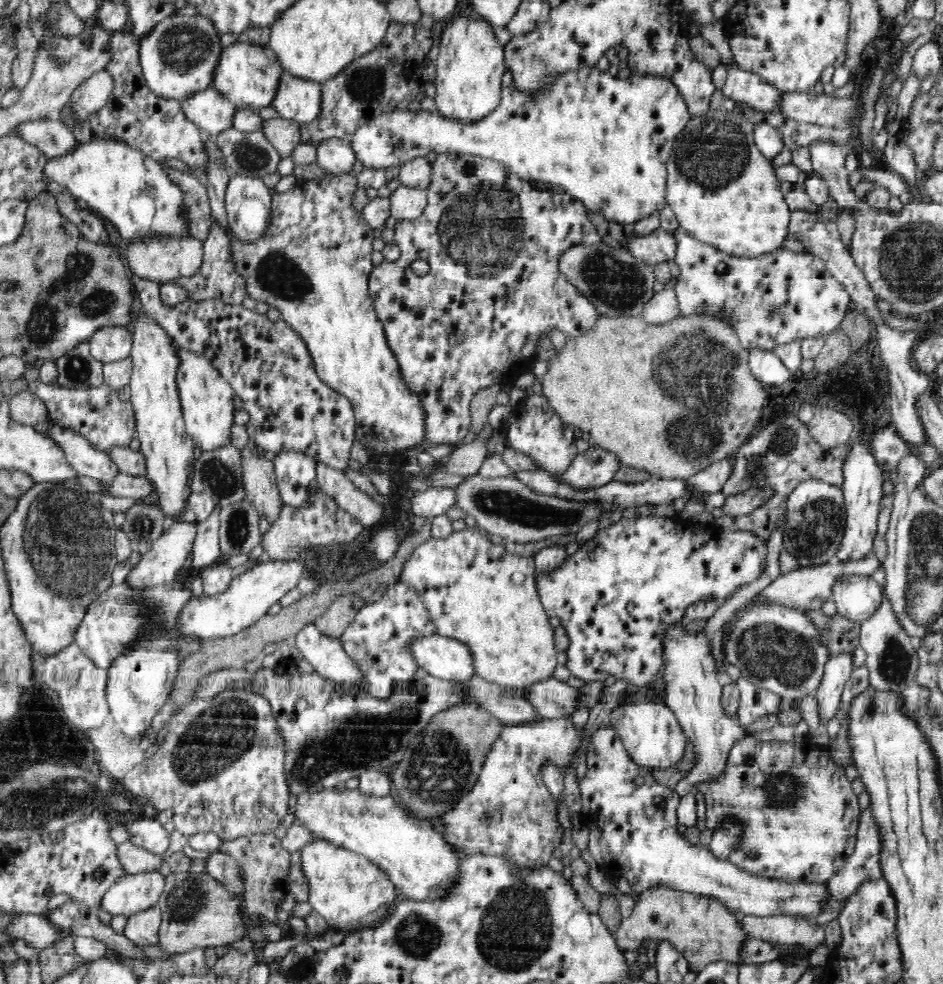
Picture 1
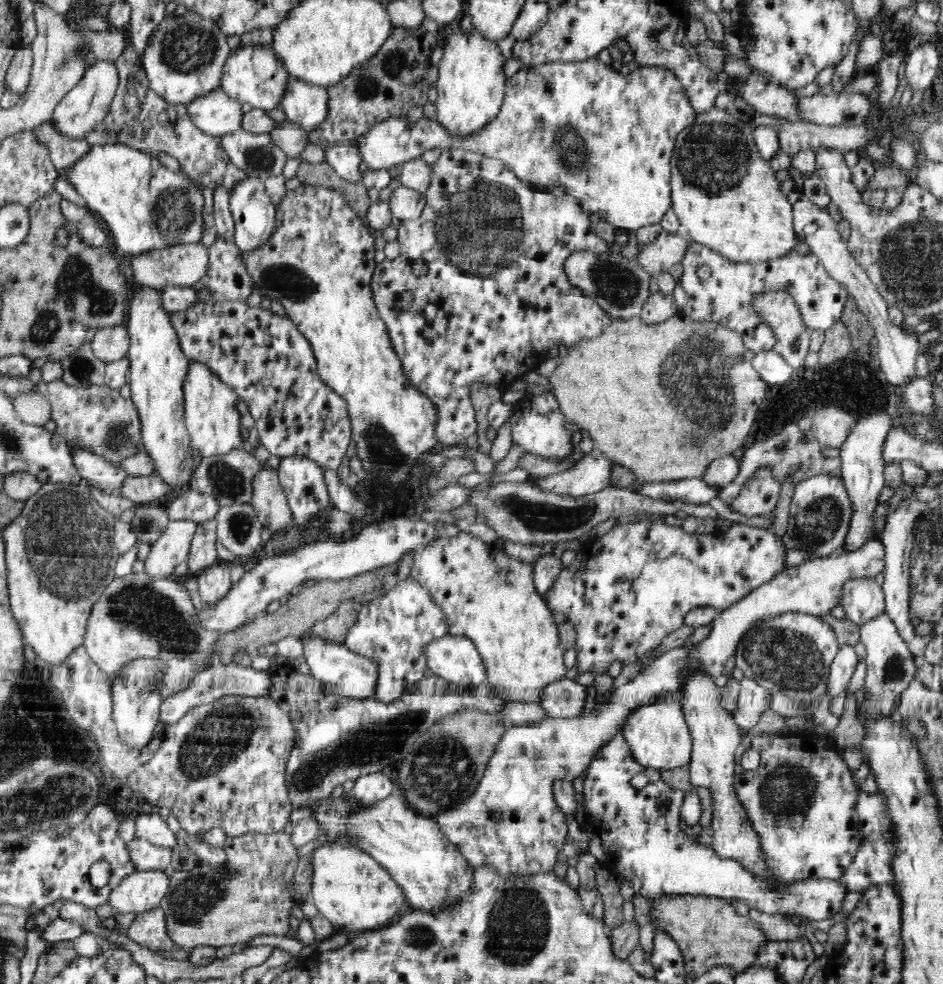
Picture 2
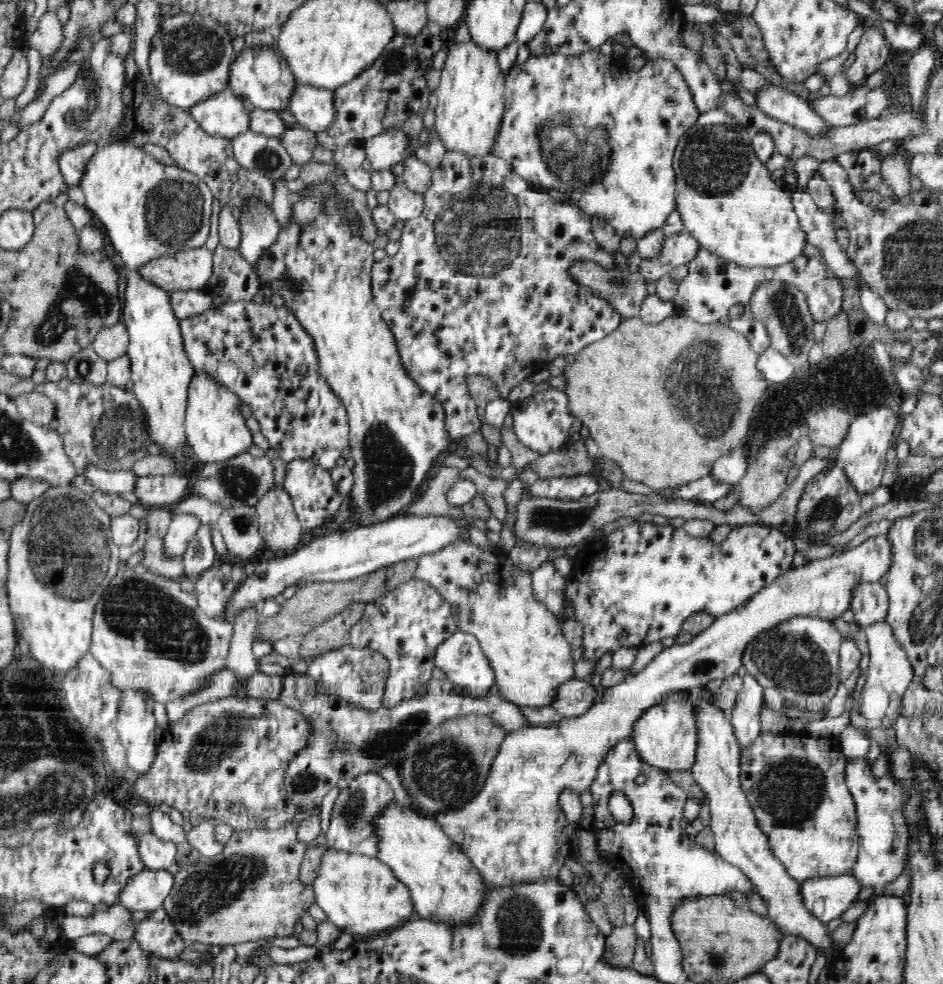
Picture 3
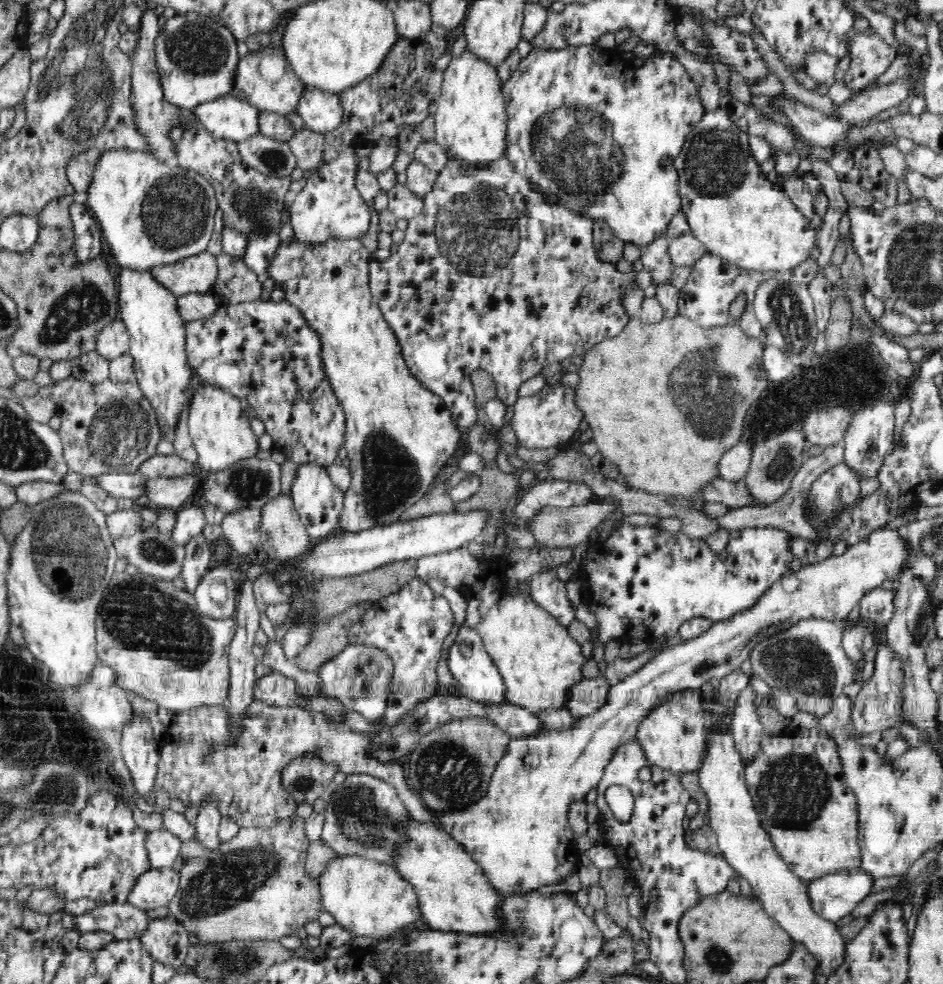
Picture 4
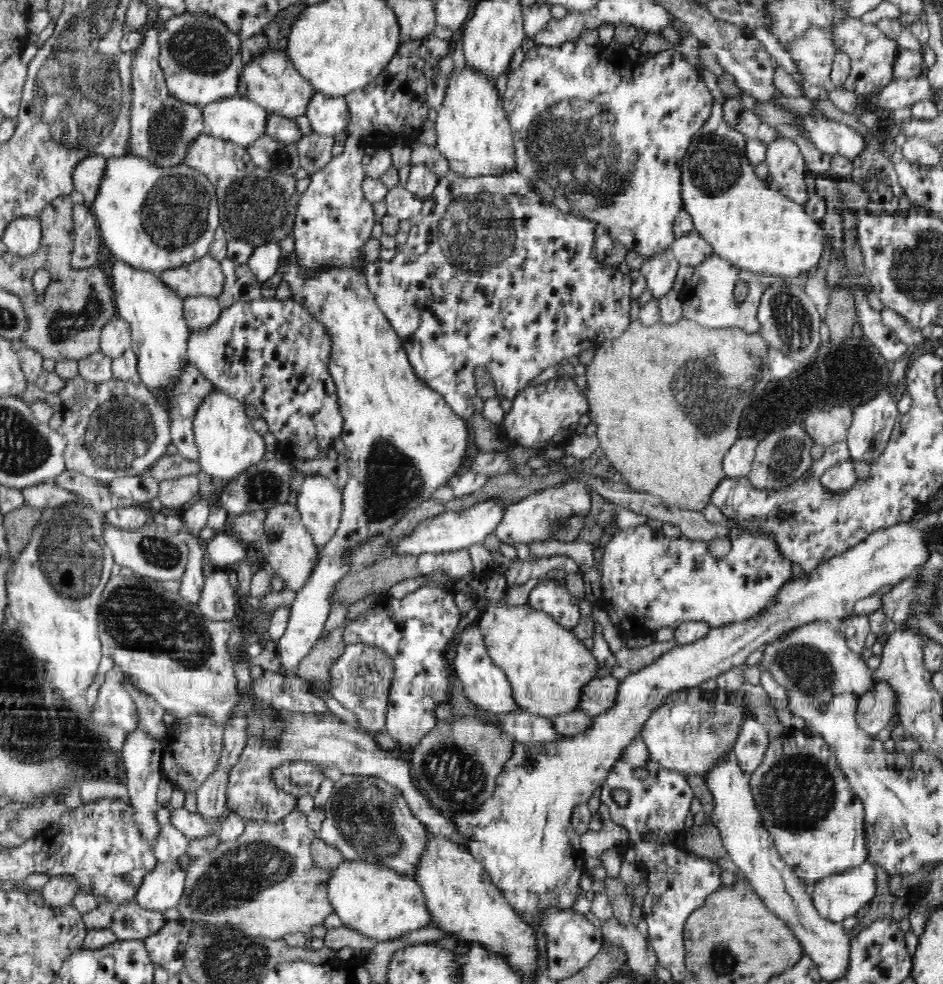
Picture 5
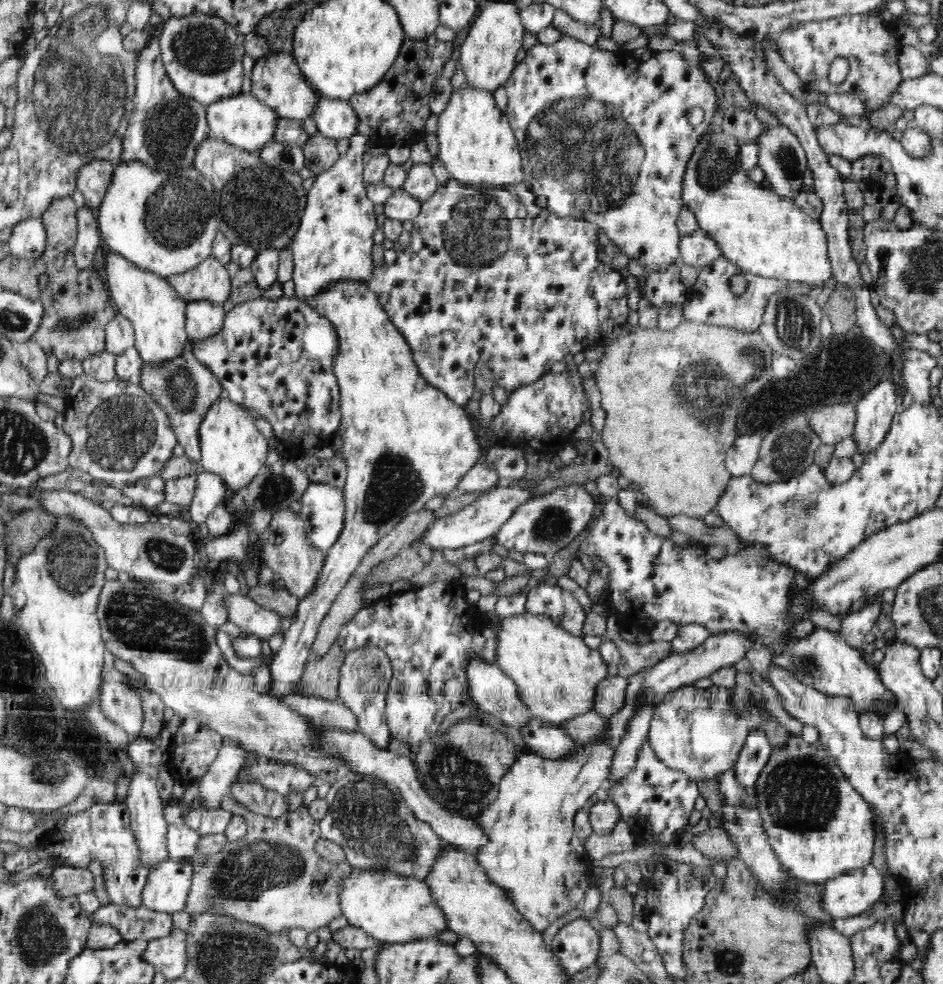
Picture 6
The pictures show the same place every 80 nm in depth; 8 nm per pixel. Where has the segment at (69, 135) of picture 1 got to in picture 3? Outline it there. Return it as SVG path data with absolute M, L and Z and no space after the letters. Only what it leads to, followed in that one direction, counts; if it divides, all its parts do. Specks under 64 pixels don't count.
M94 143L80 144L60 156L60 162L58 162L60 163L60 171L70 186L80 186L86 166L92 160L92 156L96 154L97 147Z

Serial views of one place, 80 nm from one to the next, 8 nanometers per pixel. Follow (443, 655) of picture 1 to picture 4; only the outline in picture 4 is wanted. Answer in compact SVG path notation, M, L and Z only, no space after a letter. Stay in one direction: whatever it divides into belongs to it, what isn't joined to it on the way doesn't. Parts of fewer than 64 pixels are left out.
M430 578L423 581L426 581L435 594L444 596L450 604L452 612L454 612L454 620L456 620L454 625L458 627L458 631L450 650L448 650L447 662L453 678L458 682L460 696L482 704L497 704L498 706L508 704L506 683L504 683L504 677L500 673L500 669L494 664L492 657L486 651L480 633L474 627L465 626L468 601L458 589L444 586L439 580Z

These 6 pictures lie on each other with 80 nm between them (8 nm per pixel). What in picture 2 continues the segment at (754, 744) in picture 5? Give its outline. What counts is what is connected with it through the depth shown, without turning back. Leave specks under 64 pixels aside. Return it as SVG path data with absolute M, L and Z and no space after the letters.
M746 676L740 680L740 686L737 705L732 713L734 722L739 727L740 731L747 737L748 735L757 732L756 724L758 723L761 714L769 708L769 691Z

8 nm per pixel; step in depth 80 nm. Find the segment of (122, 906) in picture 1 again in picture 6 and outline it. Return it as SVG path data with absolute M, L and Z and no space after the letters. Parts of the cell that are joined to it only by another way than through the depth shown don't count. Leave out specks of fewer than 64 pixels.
M181 860L158 864L151 869L142 892L143 906L150 910L176 914L186 909L190 888L192 888L193 867Z

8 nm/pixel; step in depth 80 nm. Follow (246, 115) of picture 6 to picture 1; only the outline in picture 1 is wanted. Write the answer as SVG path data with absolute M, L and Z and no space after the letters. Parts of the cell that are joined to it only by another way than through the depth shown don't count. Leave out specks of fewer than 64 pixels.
M214 86L182 101L181 107L187 118L201 130L202 136L211 138L233 128L237 111L240 110Z

